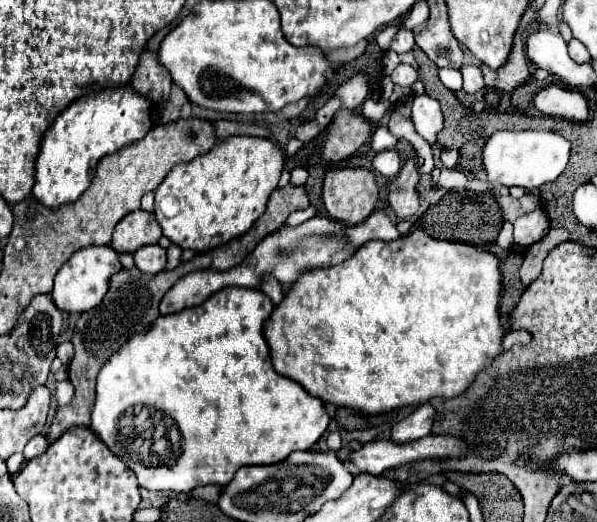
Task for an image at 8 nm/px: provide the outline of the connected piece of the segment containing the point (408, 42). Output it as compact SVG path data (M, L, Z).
M400 30L396 34L396 38L392 40L392 46L390 46L396 54L406 54L414 48L414 34L412 30Z

